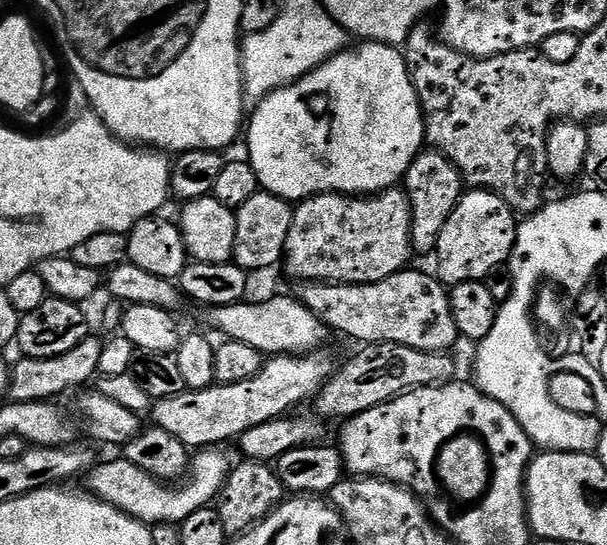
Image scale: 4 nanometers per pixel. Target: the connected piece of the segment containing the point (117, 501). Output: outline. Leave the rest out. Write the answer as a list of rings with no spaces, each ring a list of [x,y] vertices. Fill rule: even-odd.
[[[219,448],[200,449],[196,453],[199,455],[190,459],[189,473],[178,484],[160,482],[137,464],[129,464],[129,460],[115,456],[112,462],[100,461],[91,467],[85,478],[88,486],[86,489],[105,504],[125,512],[139,522],[146,522],[150,527],[166,522],[182,524],[189,516],[193,516],[193,512],[208,509],[218,499],[221,488],[227,483],[233,462],[221,451]]]

